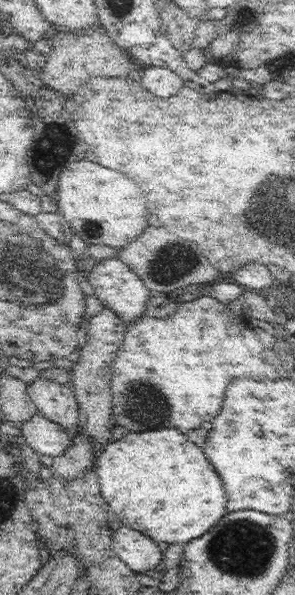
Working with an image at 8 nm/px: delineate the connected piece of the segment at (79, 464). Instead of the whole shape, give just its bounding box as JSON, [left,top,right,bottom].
[49,437,91,485]

